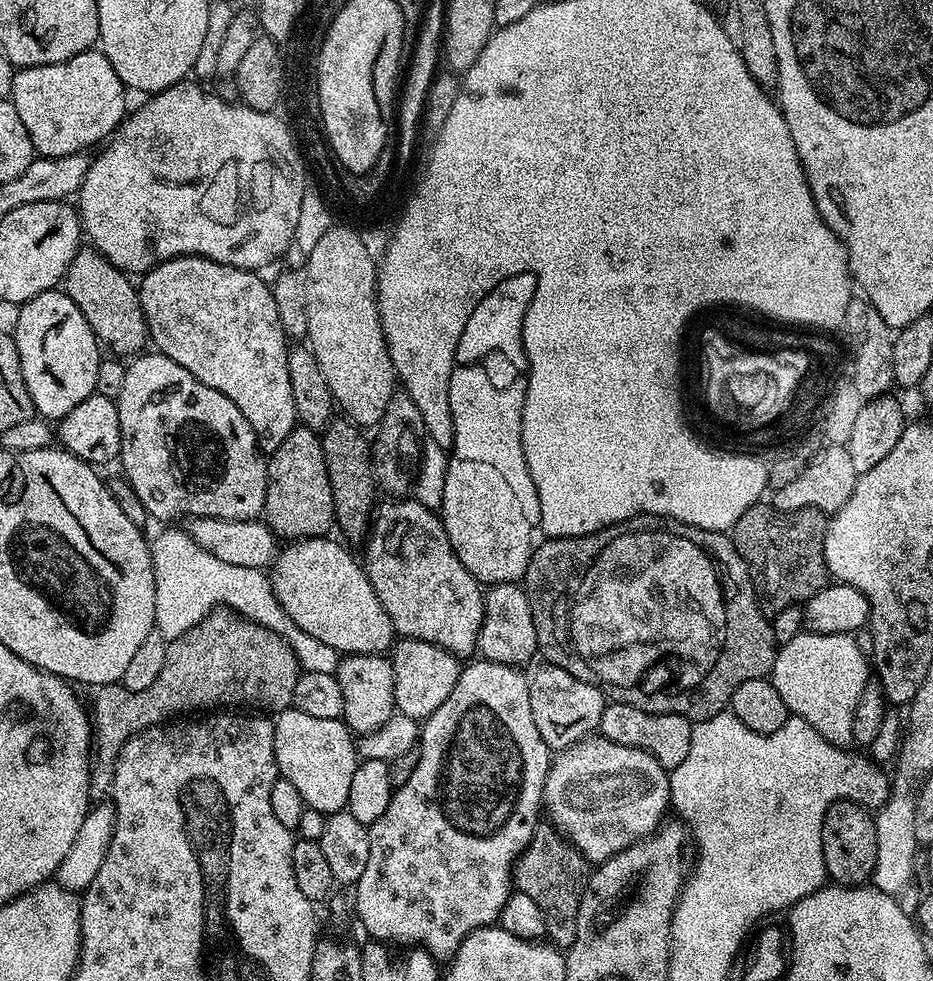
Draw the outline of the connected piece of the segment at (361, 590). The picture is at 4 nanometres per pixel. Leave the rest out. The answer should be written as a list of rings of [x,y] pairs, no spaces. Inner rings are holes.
[[[314,536],[310,540],[297,540],[287,545],[288,549],[279,553],[275,561],[276,573],[271,573],[272,589],[278,598],[278,602],[290,618],[306,634],[318,638],[318,642],[326,642],[334,650],[341,654],[384,654],[393,647],[394,633],[390,614],[382,606],[374,586],[368,581],[368,573],[364,571],[364,565],[356,560],[333,538]]]

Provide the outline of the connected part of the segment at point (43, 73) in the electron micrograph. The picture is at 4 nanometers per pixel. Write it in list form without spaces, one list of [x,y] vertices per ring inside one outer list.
[[[89,50],[66,62],[19,69],[12,77],[10,99],[18,110],[18,118],[22,118],[22,123],[30,134],[33,149],[40,156],[66,156],[91,149],[91,144],[99,145],[119,129],[120,122],[126,115],[124,95],[124,83],[120,81],[118,74],[114,74],[114,66],[110,66],[104,53]]]

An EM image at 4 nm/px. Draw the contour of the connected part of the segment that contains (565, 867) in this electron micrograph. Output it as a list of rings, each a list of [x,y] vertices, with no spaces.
[[[541,822],[528,843],[528,849],[516,860],[514,888],[522,894],[530,894],[538,910],[546,918],[547,939],[552,942],[571,942],[578,934],[578,910],[582,906],[582,894],[588,884],[590,862],[577,848],[568,843],[551,823]]]

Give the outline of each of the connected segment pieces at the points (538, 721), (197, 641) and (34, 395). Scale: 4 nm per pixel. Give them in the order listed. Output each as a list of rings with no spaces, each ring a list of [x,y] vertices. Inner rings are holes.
[[[545,663],[543,667],[536,673],[531,673],[528,681],[534,726],[538,726],[538,734],[550,750],[571,748],[580,740],[591,737],[599,729],[606,697],[603,692],[590,686],[590,682],[582,682],[582,678],[574,678],[574,674],[558,666]]]
[[[215,608],[198,626],[186,630],[168,644],[166,662],[153,685],[141,692],[126,690],[123,683],[101,684],[95,689],[96,697],[90,703],[90,719],[94,729],[94,768],[98,773],[98,784],[104,790],[111,789],[116,756],[122,746],[134,734],[156,724],[171,721],[179,712],[200,714],[205,710],[220,710],[223,704],[241,704],[244,710],[259,710],[264,714],[279,714],[293,707],[294,688],[298,684],[302,669],[296,660],[294,650],[274,630],[255,624],[231,608]]]
[[[62,290],[38,294],[25,304],[19,305],[17,312],[20,313],[16,316],[14,335],[22,366],[22,378],[26,382],[33,409],[43,419],[59,422],[66,414],[70,414],[70,410],[74,410],[74,406],[78,406],[78,402],[95,393],[98,366],[102,359],[101,345],[90,330],[90,322],[86,322],[82,310],[78,310],[78,306],[74,306],[74,302]]]

